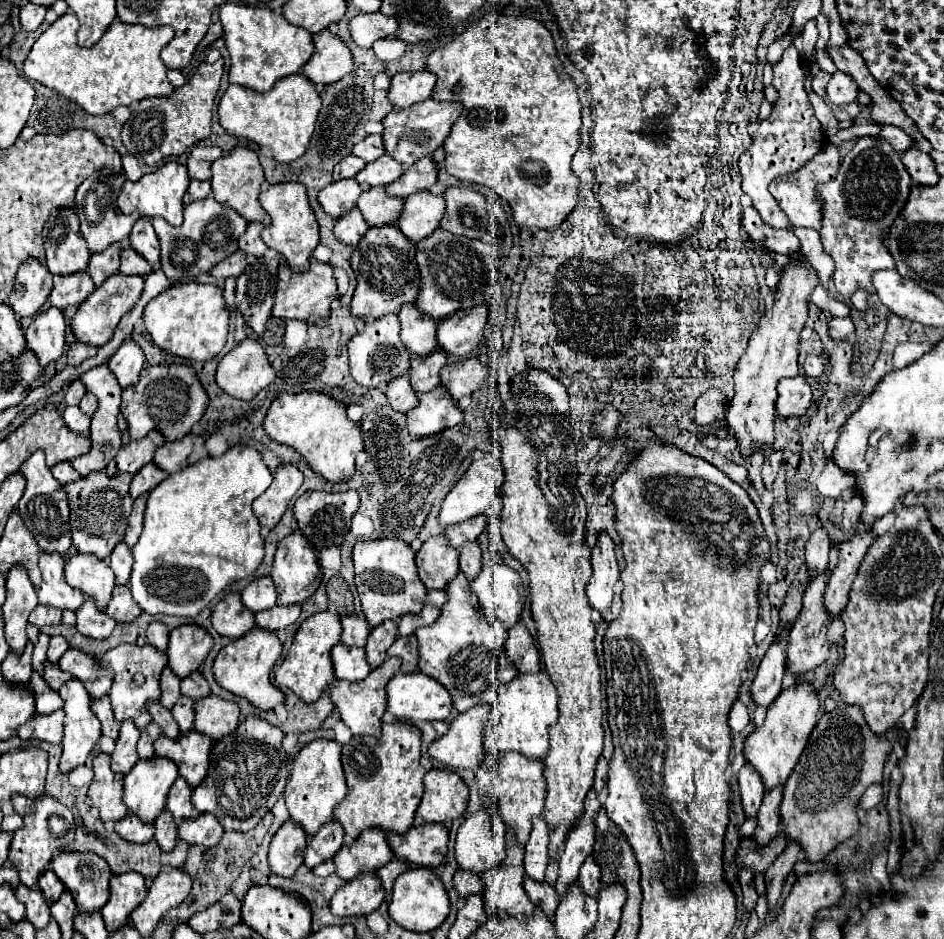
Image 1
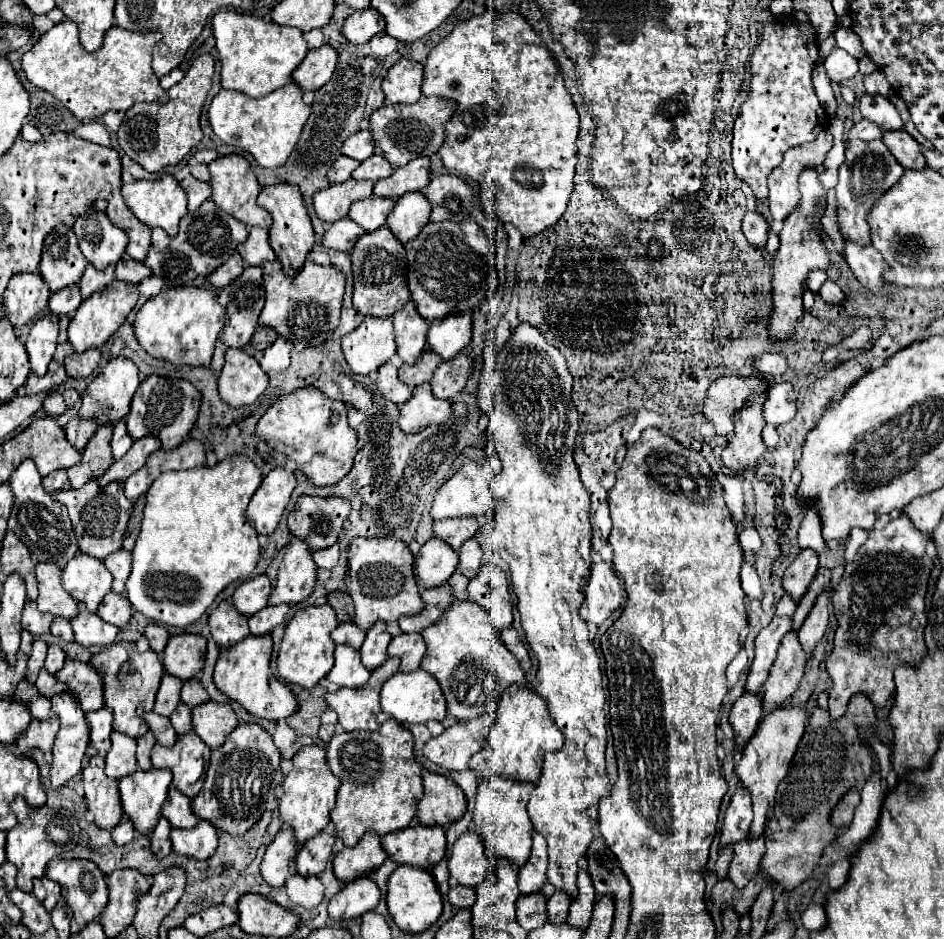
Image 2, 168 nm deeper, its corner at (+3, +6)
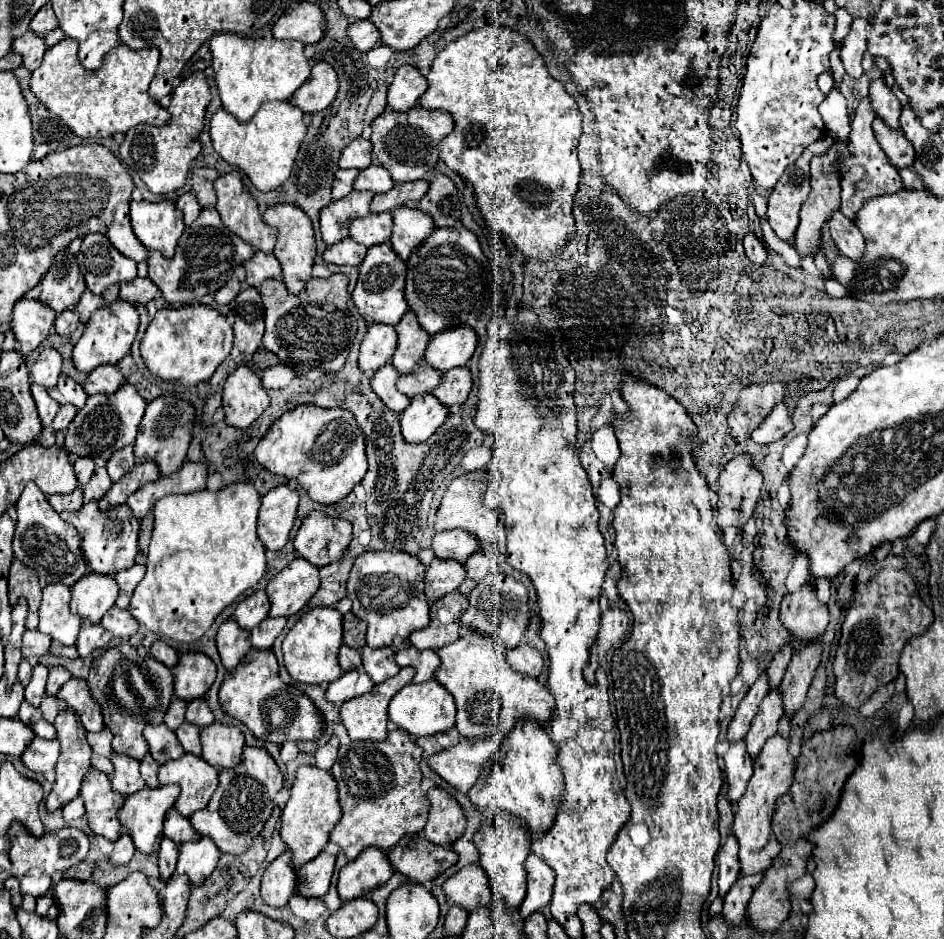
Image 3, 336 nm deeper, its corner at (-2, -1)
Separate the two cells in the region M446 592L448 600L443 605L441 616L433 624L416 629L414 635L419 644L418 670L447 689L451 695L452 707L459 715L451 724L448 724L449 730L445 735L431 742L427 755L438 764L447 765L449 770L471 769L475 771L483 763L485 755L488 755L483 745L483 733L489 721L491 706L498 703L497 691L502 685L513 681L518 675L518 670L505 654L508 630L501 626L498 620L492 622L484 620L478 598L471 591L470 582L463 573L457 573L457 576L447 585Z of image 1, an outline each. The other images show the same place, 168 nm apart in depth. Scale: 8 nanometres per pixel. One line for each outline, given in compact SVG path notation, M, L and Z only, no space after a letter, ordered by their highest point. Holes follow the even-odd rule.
M457 573L447 585L446 592L448 600L443 605L441 616L414 633L419 644L418 670L447 689L452 707L459 714L476 705L495 706L499 688L518 675L517 668L505 654L508 630L498 620L484 620L478 598L463 573Z
M482 704L468 709L465 713L460 713L451 724L448 724L447 733L431 742L427 755L438 764L447 765L449 770L477 770L483 763L485 755L488 755L483 745L483 733L489 721L490 709L492 709L491 706Z

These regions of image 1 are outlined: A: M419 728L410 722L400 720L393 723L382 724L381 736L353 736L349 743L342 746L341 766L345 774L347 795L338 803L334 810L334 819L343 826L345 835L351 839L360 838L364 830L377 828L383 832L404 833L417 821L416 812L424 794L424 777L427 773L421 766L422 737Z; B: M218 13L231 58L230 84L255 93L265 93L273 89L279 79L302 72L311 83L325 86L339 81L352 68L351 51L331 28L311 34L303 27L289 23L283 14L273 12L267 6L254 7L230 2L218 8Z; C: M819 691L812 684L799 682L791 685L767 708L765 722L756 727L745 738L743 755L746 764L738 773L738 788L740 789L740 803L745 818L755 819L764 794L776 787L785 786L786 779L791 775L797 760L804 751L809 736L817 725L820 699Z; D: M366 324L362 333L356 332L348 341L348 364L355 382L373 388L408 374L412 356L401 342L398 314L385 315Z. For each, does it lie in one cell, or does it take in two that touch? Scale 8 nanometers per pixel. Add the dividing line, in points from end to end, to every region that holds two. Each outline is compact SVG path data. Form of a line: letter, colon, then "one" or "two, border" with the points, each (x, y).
A: one
B: two, border (312, 34), (313, 50), (302, 66), (302, 71)
C: two, border (746, 764), (760, 777), (765, 792)
D: one

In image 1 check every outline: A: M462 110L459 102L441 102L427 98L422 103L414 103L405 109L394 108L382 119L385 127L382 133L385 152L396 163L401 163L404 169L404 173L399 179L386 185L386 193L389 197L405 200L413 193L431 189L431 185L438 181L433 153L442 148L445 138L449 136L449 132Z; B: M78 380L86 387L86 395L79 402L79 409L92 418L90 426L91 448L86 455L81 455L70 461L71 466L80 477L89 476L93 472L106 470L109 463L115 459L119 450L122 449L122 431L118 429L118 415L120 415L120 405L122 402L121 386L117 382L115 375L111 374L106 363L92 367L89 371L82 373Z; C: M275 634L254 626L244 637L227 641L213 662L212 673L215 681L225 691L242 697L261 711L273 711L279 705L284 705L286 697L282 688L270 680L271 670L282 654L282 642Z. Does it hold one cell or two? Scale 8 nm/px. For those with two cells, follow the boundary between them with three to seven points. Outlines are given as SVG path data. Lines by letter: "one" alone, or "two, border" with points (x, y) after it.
A: two, border (432, 156), (423, 156), (404, 169)
B: two, border (86, 393), (90, 392), (97, 399), (97, 407), (92, 418)
C: one

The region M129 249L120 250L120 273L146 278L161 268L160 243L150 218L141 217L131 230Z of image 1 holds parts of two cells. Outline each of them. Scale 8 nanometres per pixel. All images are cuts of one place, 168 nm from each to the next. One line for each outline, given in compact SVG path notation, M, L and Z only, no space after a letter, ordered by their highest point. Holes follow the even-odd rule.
M141 217L135 221L128 237L131 249L152 265L152 269L158 270L160 264L160 243L150 218Z
M134 249L120 250L120 273L122 275L139 275L146 278L150 272L154 272L152 265L147 262L141 254L138 254Z

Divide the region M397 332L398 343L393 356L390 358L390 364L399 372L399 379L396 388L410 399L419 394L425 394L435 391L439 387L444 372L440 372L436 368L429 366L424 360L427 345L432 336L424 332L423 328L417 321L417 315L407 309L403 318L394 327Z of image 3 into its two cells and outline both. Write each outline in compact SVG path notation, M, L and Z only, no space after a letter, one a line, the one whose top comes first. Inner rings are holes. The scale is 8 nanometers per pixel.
M407 309L403 318L394 327L398 343L390 364L397 369L399 375L413 371L415 365L424 359L427 345L432 336L424 332L417 321L417 315Z
M422 359L415 365L412 372L400 375L396 388L410 399L419 394L435 391L439 387L444 372L429 366L426 360Z

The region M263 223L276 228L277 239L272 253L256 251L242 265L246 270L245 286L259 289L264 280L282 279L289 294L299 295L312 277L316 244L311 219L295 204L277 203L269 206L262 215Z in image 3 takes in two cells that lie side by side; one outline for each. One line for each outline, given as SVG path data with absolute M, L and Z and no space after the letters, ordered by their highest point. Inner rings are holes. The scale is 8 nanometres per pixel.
M277 203L269 206L262 215L263 223L276 228L277 239L275 249L272 254L275 255L282 269L282 281L285 283L289 294L299 295L305 285L312 277L312 269L316 254L316 244L311 225L311 219L302 208L295 204Z
M256 251L250 260L242 265L246 270L246 287L259 289L264 280L282 279L280 263L272 253Z

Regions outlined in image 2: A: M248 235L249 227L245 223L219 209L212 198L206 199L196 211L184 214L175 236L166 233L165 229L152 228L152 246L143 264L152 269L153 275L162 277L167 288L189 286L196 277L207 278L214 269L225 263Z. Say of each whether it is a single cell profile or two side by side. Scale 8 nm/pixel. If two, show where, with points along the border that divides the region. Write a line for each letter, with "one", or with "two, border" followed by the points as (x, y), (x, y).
A: one

